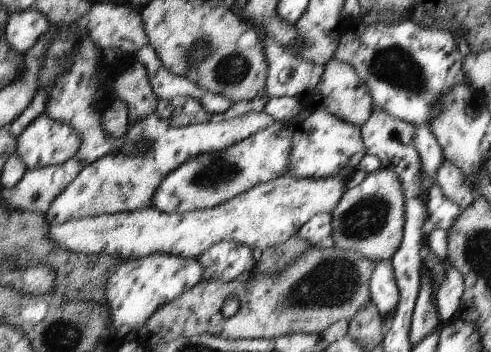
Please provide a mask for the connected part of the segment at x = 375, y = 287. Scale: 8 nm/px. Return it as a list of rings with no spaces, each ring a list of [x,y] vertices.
[[[374,261],[375,269],[371,274],[371,302],[377,306],[383,319],[391,322],[394,318],[396,307],[399,303],[399,288],[395,281],[395,274],[391,261]]]

